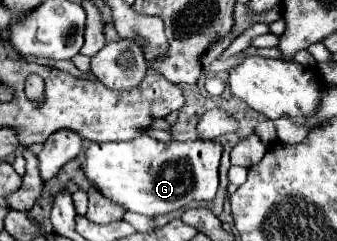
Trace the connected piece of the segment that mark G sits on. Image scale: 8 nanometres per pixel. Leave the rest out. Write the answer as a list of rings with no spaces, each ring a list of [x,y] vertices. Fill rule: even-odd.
[[[137,136],[129,142],[91,144],[85,150],[83,170],[99,192],[117,204],[123,204],[127,210],[145,216],[161,216],[187,208],[193,202],[207,202],[215,198],[221,152],[223,146],[215,140],[173,140],[165,144],[149,136]]]

